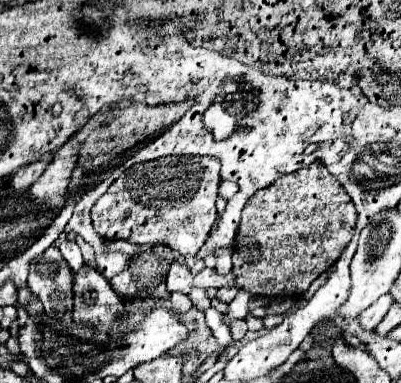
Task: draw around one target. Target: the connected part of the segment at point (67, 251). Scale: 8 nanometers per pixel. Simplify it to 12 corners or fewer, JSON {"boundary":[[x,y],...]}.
{"boundary":[[74,240],[60,244],[64,259],[74,271],[84,265],[80,249]]}

